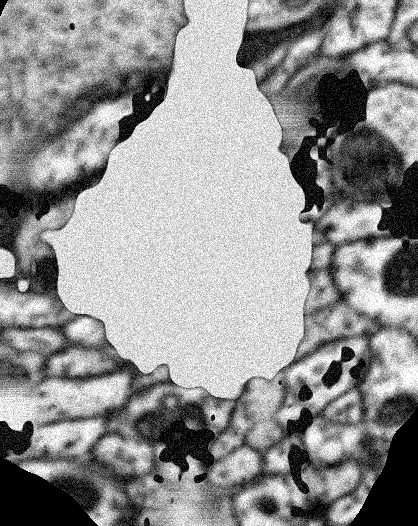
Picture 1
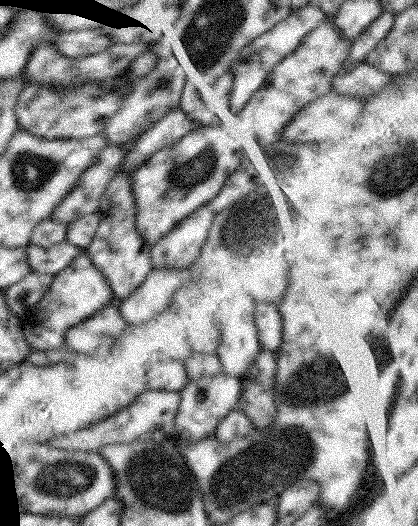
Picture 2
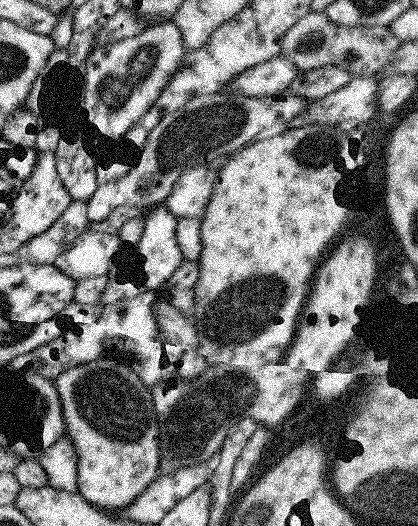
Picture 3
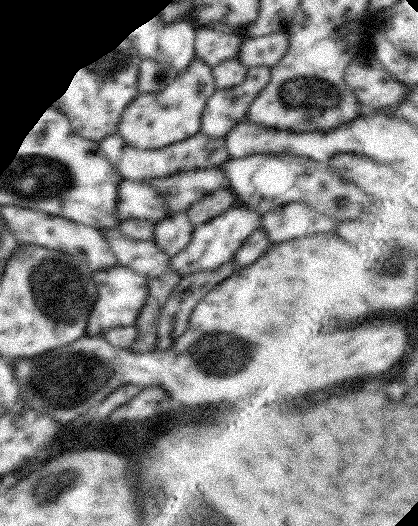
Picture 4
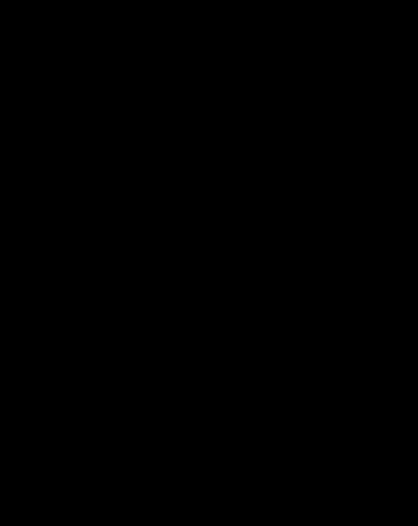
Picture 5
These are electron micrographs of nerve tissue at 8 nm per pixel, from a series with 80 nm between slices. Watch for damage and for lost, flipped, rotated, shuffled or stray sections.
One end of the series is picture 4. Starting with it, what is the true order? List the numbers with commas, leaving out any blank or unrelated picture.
4, 1, 3, 2

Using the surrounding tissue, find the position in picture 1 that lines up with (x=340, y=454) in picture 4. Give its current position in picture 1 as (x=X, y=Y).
(x=53, y=63)

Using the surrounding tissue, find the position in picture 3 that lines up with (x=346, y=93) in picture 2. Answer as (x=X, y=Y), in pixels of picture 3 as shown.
(x=303, y=53)

